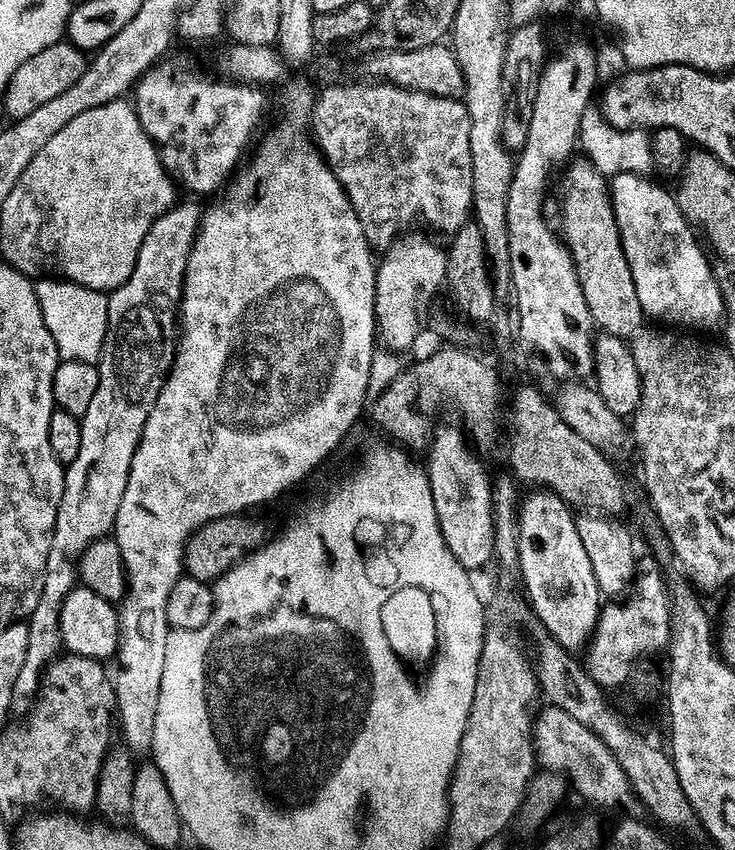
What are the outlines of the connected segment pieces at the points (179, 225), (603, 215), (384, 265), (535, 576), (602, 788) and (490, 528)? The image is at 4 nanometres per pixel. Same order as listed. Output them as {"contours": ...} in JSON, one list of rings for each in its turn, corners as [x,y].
{"contours":[[[[177,203],[166,214],[162,214],[150,226],[146,238],[142,238],[142,250],[138,250],[138,262],[134,262],[134,270],[122,286],[113,288],[108,296],[108,325],[106,338],[102,346],[102,354],[98,361],[100,377],[98,390],[94,390],[94,398],[84,416],[79,417],[82,430],[82,442],[74,462],[64,469],[64,485],[62,486],[62,502],[58,502],[58,514],[54,518],[54,530],[50,542],[50,554],[46,554],[46,570],[42,578],[42,598],[38,598],[38,606],[26,617],[26,662],[22,662],[22,670],[18,670],[18,678],[14,678],[12,687],[13,713],[27,713],[34,703],[34,697],[40,690],[40,681],[44,669],[61,655],[60,643],[60,611],[62,602],[70,595],[78,584],[78,557],[94,543],[105,539],[116,527],[118,506],[122,506],[122,494],[126,494],[126,482],[130,478],[130,462],[134,462],[134,450],[138,450],[138,442],[142,438],[142,430],[146,426],[146,418],[150,418],[150,410],[154,410],[154,402],[158,402],[158,394],[168,371],[176,357],[176,346],[180,338],[180,322],[178,309],[184,293],[184,275],[190,252],[196,241],[196,233],[200,231],[202,208],[196,204]]],[[[576,158],[563,169],[564,232],[562,239],[578,274],[593,325],[610,336],[631,338],[645,327],[646,317],[634,290],[634,278],[622,250],[612,209],[610,184],[587,158]]],[[[414,234],[397,237],[385,249],[384,258],[377,263],[375,280],[375,318],[379,343],[396,354],[403,353],[418,338],[428,306],[445,285],[448,271],[447,251],[429,242],[428,239]]],[[[532,490],[518,504],[518,573],[524,579],[532,612],[547,635],[569,654],[587,649],[596,619],[600,616],[602,593],[594,582],[590,558],[578,538],[576,516],[563,498],[547,490]]],[[[551,706],[542,708],[532,726],[532,746],[536,750],[537,765],[545,773],[563,776],[571,791],[573,788],[596,808],[620,808],[623,804],[633,803],[634,793],[626,774],[608,747],[589,728],[582,726],[578,718],[570,718],[566,710]]],[[[448,424],[445,428],[440,426],[433,431],[431,441],[426,448],[426,454],[428,454],[426,471],[444,545],[450,550],[450,554],[454,554],[454,558],[460,562],[460,565],[467,570],[474,570],[474,568],[484,568],[488,563],[491,565],[494,560],[494,513],[492,513],[494,480],[493,477],[488,477],[483,462],[472,453],[473,445],[469,437],[459,427],[457,428]]]]}

